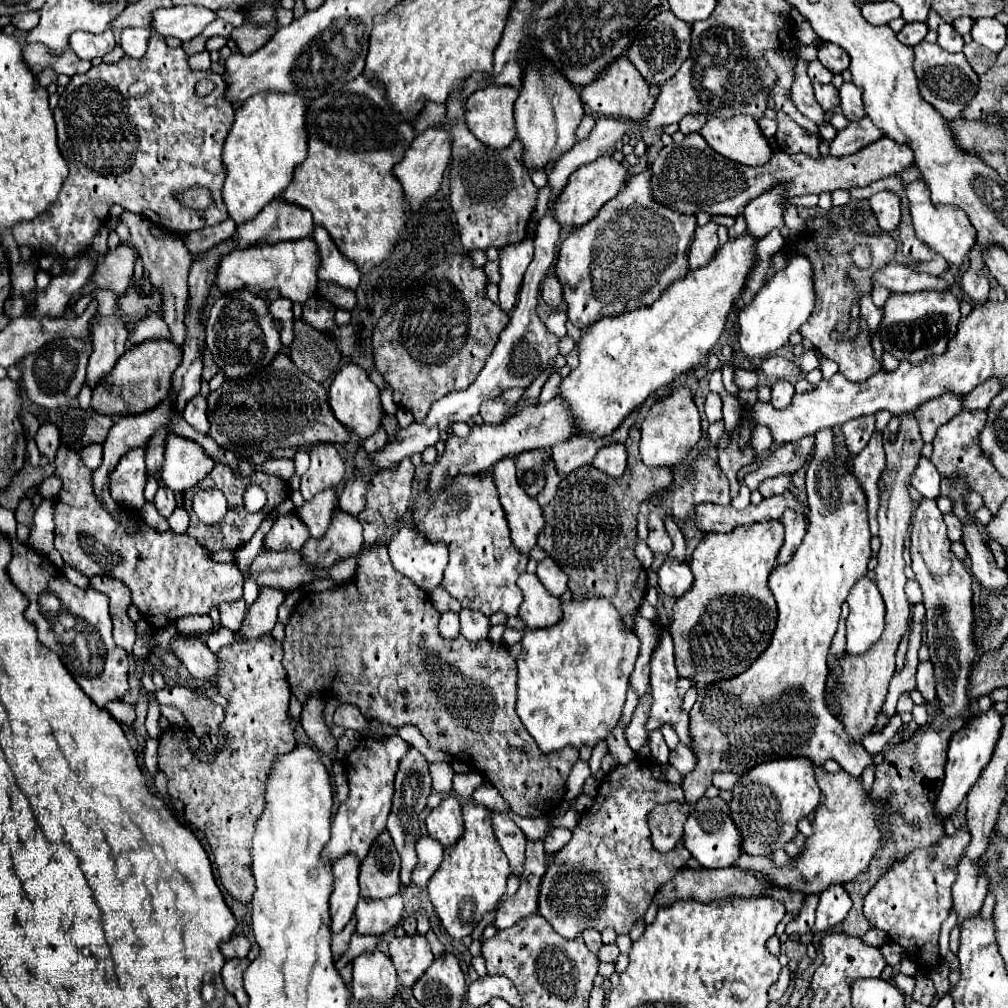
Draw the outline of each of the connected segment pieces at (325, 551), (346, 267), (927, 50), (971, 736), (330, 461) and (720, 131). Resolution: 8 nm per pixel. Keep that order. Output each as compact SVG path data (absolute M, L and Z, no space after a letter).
M337 507L333 511L331 525L329 525L327 533L323 537L319 537L319 539L313 539L313 537L307 539L307 543L303 545L301 553L303 553L305 563L315 565L317 569L329 569L333 563L357 555L361 551L361 545L363 545L363 527L361 527L361 523L357 521L355 515L345 513L345 511L339 511L339 507Z
M315 227L313 241L317 243L319 253L321 253L321 267L317 271L317 277L329 283L337 283L347 289L357 289L359 279L361 279L359 269L355 267L355 263L347 261L339 253L339 249L335 247L335 243L331 241L329 233L323 227Z
M923 41L923 43L917 43L913 51L915 51L913 71L919 81L921 97L927 103L931 103L935 111L943 115L943 119L949 119L949 121L955 119L955 115L959 115L969 105L969 101L975 97L977 83L979 83L977 73L971 69L971 65L961 53L947 53L941 47L937 47L937 43L931 45Z
M991 709L987 713L977 713L971 719L971 723L967 723L959 733L953 735L953 739L949 743L947 765L945 765L945 781L943 781L943 787L941 787L937 801L935 801L935 815L939 815L941 823L951 819L951 815L957 811L961 801L967 797L967 793L971 791L971 787L979 779L983 767L989 763L995 743L1001 733L1001 725L1003 725L1001 715L995 709Z
M315 445L311 451L311 465L301 477L301 493L305 501L311 501L317 493L335 487L343 481L345 465L333 445Z
M749 115L731 119L711 117L701 129L701 137L715 149L715 153L741 165L765 165L773 155L757 121Z

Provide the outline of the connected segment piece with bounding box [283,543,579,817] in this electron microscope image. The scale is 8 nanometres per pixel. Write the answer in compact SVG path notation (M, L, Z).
M377 543L369 549L363 549L359 555L357 555L357 571L355 571L355 577L343 585L337 585L335 589L327 589L327 591L321 591L321 593L309 593L305 595L287 627L285 627L285 641L283 641L283 667L289 675L289 683L291 683L291 691L297 695L297 699L303 703L307 699L307 695L311 691L321 691L331 697L341 697L339 701L341 703L355 703L361 707L361 713L365 717L371 717L371 719L379 719L381 723L387 723L391 727L401 727L401 725L415 725L423 737L431 743L431 747L435 747L437 751L443 751L455 759L461 759L465 761L469 767L477 769L483 777L487 777L491 781L493 787L499 789L499 793L509 801L513 813L517 813L519 817L545 817L545 815L551 815L551 805L553 805L553 811L561 805L559 801L563 799L563 793L565 793L565 783L567 783L567 777L571 773L571 767L577 763L579 759L579 751L575 747L565 747L563 751L555 751L551 755L543 755L543 751L539 751L539 747L535 747L535 739L531 739L531 735L525 731L525 727L521 725L517 713L515 713L515 701L517 701L517 671L515 671L515 659L511 657L509 649L503 645L503 643L495 643L495 641L489 641L489 639L483 639L483 641L467 641L463 635L451 639L451 643L447 643L447 639L443 639L437 631L437 623L439 623L439 611L435 611L429 595L425 591L421 591L419 587L415 587L415 583L411 583L411 579L407 579L405 575L397 573L391 565L391 559L387 555L387 545L385 543Z

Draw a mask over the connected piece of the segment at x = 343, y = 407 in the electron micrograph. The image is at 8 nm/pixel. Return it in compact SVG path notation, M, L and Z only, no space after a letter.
M349 363L335 375L331 389L329 389L329 405L331 405L331 411L335 413L337 421L361 439L371 437L381 427L383 407L379 401L379 387L373 381L369 381L367 373L359 365Z

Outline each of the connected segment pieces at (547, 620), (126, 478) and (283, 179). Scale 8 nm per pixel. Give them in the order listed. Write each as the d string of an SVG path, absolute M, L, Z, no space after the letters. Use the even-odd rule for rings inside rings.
M523 573L517 581L525 599L519 609L519 617L527 623L529 629L551 627L563 617L561 599L551 597L549 591L539 583L539 577L533 573Z
M131 449L121 457L117 467L109 477L111 497L125 507L141 509L145 505L143 487L147 483L145 473L145 449Z
M257 93L247 99L235 111L233 127L223 145L223 163L225 163L225 185L223 185L223 201L227 207L229 217L235 225L251 221L267 203L279 197L279 193L291 183L293 169L307 157L307 131L305 131L305 109L307 101L299 95L285 95L285 93Z

